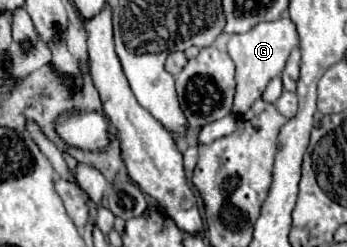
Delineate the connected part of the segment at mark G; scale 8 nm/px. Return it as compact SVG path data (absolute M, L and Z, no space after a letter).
M281 17L277 21L263 21L257 23L253 29L249 29L247 33L237 33L229 39L227 43L227 53L233 59L237 71L235 71L235 101L233 101L233 115L241 117L243 113L247 113L251 109L251 105L263 95L267 83L281 75L287 57L291 53L293 47L297 47L299 37L295 31L295 25L289 17Z

